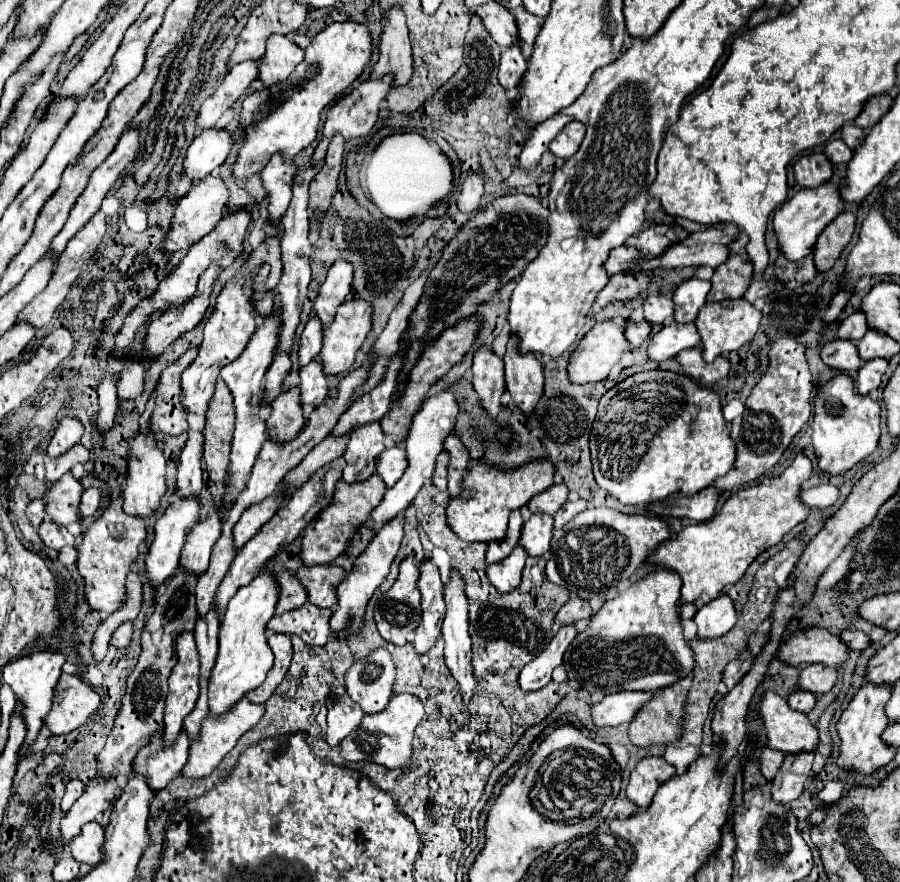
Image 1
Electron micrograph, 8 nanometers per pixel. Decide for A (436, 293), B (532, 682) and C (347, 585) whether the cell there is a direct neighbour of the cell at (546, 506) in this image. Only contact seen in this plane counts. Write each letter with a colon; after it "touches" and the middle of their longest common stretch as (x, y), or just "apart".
A: apart
B: apart
C: apart

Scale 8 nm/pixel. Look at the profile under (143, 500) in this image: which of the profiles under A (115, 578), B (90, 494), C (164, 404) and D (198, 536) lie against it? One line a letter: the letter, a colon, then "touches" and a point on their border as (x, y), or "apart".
A: touches (126, 512)
B: apart
C: touches (152, 433)
D: apart

